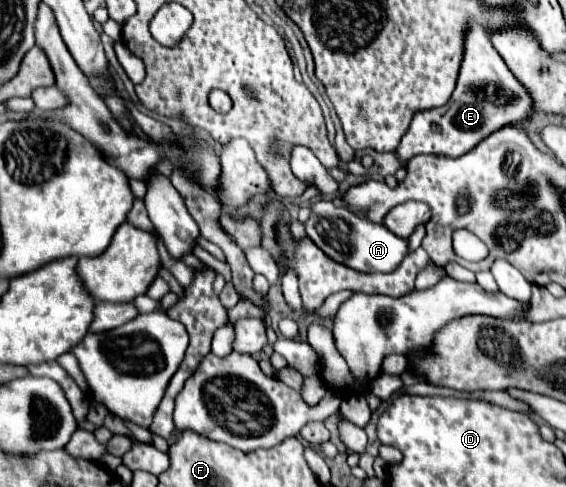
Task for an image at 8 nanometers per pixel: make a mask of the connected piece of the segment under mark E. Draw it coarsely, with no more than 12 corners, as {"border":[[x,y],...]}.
{"border":[[469,18],[443,108],[415,114],[397,148],[463,156],[527,118],[531,98]]}

